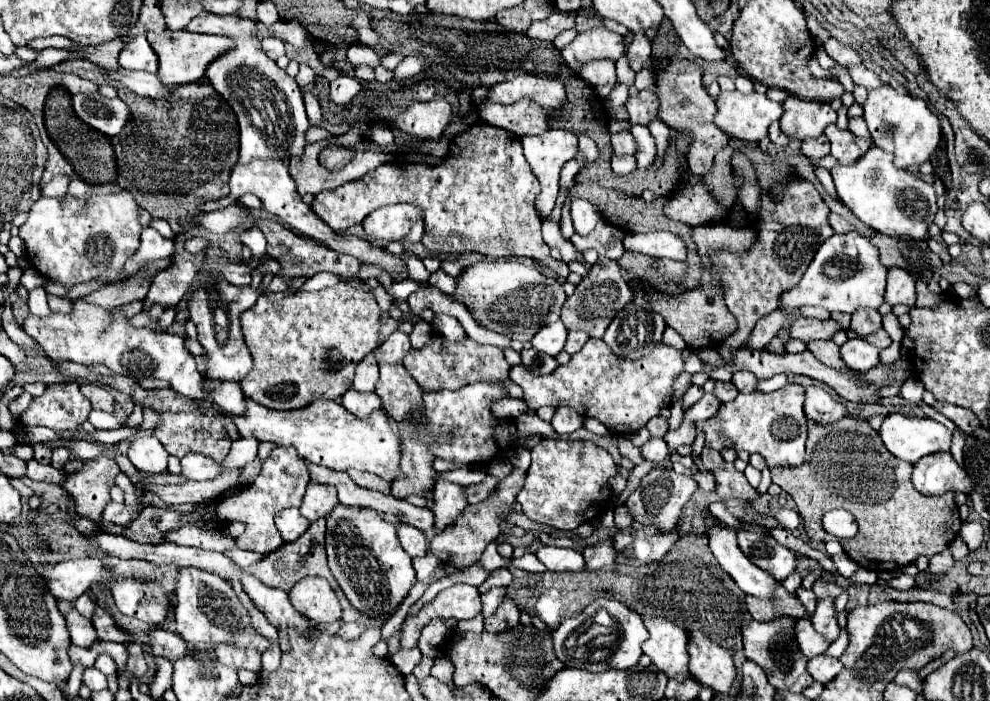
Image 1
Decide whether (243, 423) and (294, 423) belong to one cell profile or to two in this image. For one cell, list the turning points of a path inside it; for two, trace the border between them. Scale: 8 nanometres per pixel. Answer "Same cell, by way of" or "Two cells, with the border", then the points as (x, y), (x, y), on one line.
Same cell, by way of (269, 423)

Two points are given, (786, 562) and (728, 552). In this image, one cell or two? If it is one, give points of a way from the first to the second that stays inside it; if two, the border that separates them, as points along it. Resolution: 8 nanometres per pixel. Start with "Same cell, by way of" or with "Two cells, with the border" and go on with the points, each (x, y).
Two cells, with the border (737, 531), (736, 539), (741, 552), (755, 566), (770, 572), (781, 582)

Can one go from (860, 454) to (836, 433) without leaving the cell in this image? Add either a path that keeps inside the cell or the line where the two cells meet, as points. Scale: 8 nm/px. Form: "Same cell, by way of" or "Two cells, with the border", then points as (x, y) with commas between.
Same cell, by way of (841, 453)

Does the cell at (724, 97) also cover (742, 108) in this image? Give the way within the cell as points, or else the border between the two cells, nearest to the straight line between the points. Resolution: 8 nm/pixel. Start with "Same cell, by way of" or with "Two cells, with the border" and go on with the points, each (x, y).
Same cell, by way of (735, 98)

